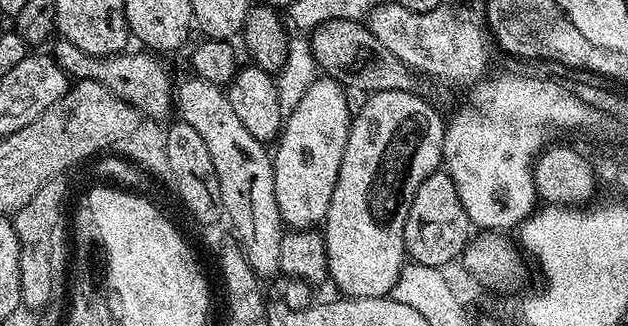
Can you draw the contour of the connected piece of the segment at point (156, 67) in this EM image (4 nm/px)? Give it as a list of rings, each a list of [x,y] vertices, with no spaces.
[[[59,37],[54,40],[55,51],[53,50],[54,63],[57,64],[72,80],[92,79],[101,85],[105,85],[109,89],[109,93],[113,93],[117,97],[121,97],[121,101],[125,101],[129,105],[133,105],[139,110],[140,116],[151,119],[163,119],[167,114],[173,111],[173,79],[171,83],[171,75],[167,72],[167,67],[162,63],[162,58],[156,57],[151,53],[143,53],[147,55],[126,55],[120,53],[118,55],[109,55],[100,57],[97,55],[89,55],[85,53],[85,49],[77,49],[77,45],[73,45],[73,41]]]

